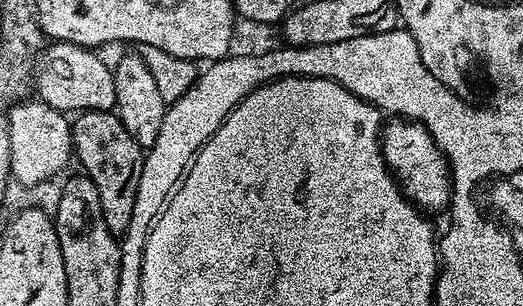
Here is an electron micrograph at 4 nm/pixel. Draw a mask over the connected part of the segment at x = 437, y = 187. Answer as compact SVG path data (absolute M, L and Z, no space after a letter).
M389 109L380 114L378 123L379 149L382 151L383 161L386 164L390 180L395 183L399 195L405 206L410 209L416 217L422 217L424 221L434 223L440 222L440 217L454 208L454 162L450 151L440 140L438 140L433 129L429 126L429 120L419 113L408 113L405 110Z

